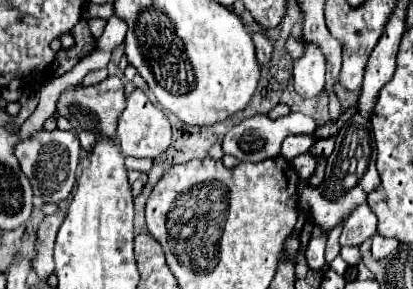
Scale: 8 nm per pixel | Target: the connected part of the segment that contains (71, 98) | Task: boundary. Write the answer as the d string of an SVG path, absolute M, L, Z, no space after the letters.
M108 77L102 83L92 85L92 87L70 85L56 103L56 113L60 117L66 117L72 123L74 133L78 135L84 151L90 151L92 145L100 137L116 135L116 121L118 121L118 113L122 113L122 109L124 109L124 87L118 77Z

